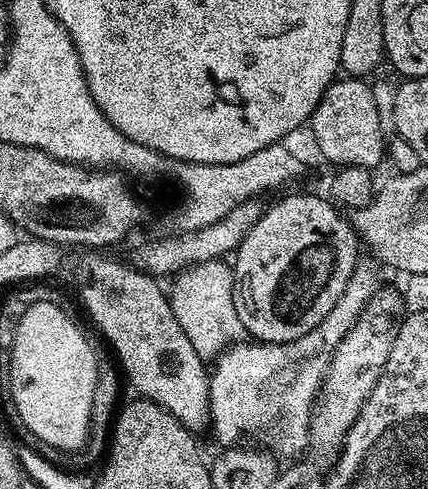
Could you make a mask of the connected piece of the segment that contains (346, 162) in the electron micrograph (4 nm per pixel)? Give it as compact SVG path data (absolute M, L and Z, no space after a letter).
M338 78L329 85L328 90L319 98L313 115L307 121L307 128L313 131L313 140L325 160L330 160L333 166L359 166L360 168L376 169L380 160L387 156L387 134L379 126L379 114L375 106L373 89L361 78Z

